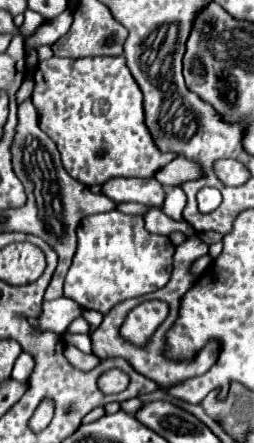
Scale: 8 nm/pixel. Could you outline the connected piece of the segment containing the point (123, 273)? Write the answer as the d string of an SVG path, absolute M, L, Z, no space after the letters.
M118 210L88 216L78 226L78 250L76 250L72 266L66 274L64 296L72 296L86 310L94 308L94 310L100 310L102 314L106 314L114 304L120 304L122 300L160 290L170 280L172 256L174 256L174 244L170 244L170 238L150 236L144 230L142 216L126 216Z

